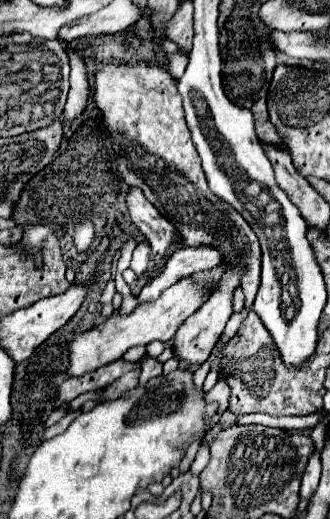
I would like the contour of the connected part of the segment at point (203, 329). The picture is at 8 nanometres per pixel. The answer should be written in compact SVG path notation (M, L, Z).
M240 263L238 265L224 265L224 281L220 281L220 285L216 285L216 293L212 293L210 299L180 325L180 329L176 331L176 335L172 339L172 345L174 345L178 359L184 359L192 365L196 365L196 363L200 365L208 359L214 343L218 341L220 333L224 331L224 325L228 323L228 319L232 315L232 293L236 287L240 287L244 273L246 273L246 267Z

